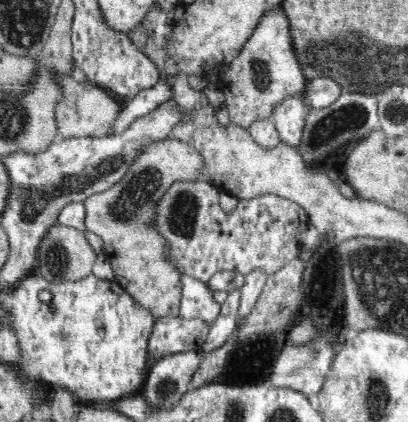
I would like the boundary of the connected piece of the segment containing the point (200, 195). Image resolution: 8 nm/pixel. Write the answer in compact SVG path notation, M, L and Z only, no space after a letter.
M182 181L174 183L155 206L153 229L163 235L167 243L166 258L178 272L209 283L211 276L221 271L234 271L245 276L259 269L265 275L273 275L298 257L301 234L310 222L301 205L277 195L258 195L253 199L239 199L232 213L225 215L219 207L220 193L224 191L207 181Z

